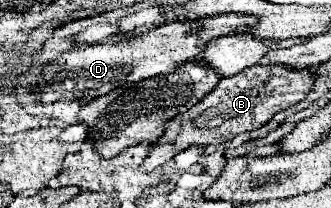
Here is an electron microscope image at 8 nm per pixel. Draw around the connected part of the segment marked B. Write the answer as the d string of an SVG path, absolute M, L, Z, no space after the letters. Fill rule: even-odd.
M285 64L277 66L255 66L247 68L247 72L239 72L239 76L223 78L215 92L207 94L199 104L189 108L185 114L167 122L167 132L157 140L151 154L141 164L141 170L151 172L157 166L171 160L175 154L191 148L191 146L207 146L207 144L223 144L233 140L237 134L257 130L265 126L277 112L283 112L295 104L299 104L315 86L315 72L309 68L291 68Z

